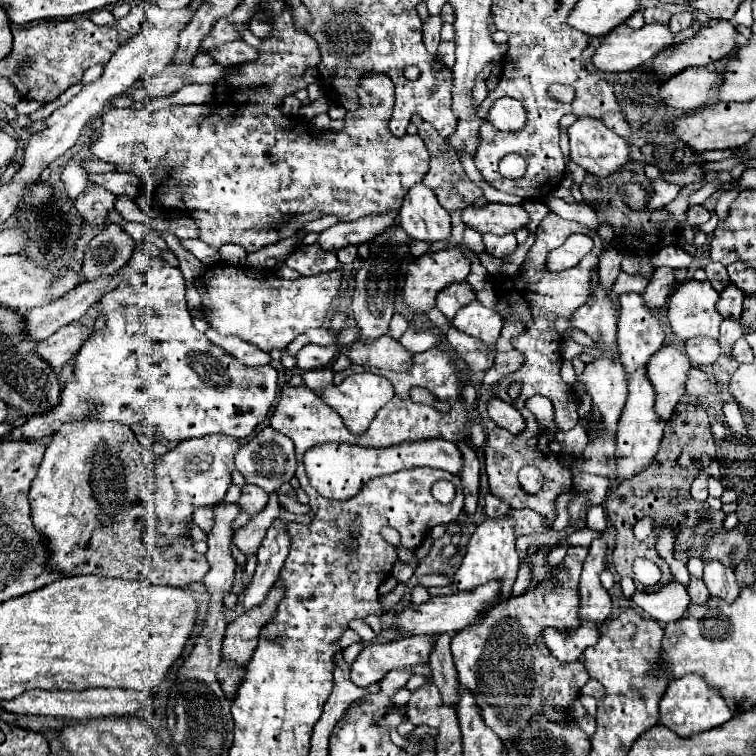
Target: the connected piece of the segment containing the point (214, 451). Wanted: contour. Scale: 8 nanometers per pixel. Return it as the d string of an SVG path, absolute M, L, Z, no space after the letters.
M210 434L204 438L192 438L180 442L168 454L156 462L156 526L144 534L146 544L170 544L176 538L188 534L186 522L192 518L194 506L212 506L220 502L230 488L234 472L234 454L242 448L238 438L226 434Z

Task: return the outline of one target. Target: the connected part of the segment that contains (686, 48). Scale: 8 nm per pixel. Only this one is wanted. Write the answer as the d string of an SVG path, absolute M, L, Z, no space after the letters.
M718 20L712 26L700 28L694 38L658 54L654 60L654 70L658 76L674 76L686 68L706 66L726 58L734 52L738 34L740 32L730 20Z

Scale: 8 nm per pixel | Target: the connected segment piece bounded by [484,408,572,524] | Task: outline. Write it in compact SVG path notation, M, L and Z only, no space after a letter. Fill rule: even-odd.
M522 408L520 412L522 412L524 422L526 422L526 428L520 434L510 434L508 430L486 430L484 428L484 432L488 436L484 454L486 454L486 474L488 474L490 490L492 490L492 494L496 494L502 500L506 500L512 508L532 508L538 514L542 514L548 524L552 524L554 522L554 516L556 516L554 500L556 500L558 494L568 492L572 488L572 474L570 474L568 468L560 466L558 462L546 462L544 450L548 450L546 448L546 442L552 438L552 434L546 432L546 428L542 428L536 422L536 418L534 418L532 412L528 412L526 408ZM524 466L536 466L536 468L540 468L544 472L544 486L542 486L542 490L538 494L528 494L520 486L518 472Z

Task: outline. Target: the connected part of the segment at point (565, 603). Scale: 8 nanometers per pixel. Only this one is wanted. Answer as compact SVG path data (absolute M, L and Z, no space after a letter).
M570 546L562 564L552 572L552 580L542 582L518 598L510 596L494 606L494 610L490 610L482 620L462 628L452 638L458 680L462 686L470 686L470 690L474 690L478 706L482 706L482 718L486 718L486 724L502 740L512 740L534 712L546 714L554 722L566 722L570 702L580 694L590 678L582 662L560 662L546 650L540 638L540 632L546 626L560 630L578 626L578 582L586 556L588 548Z

